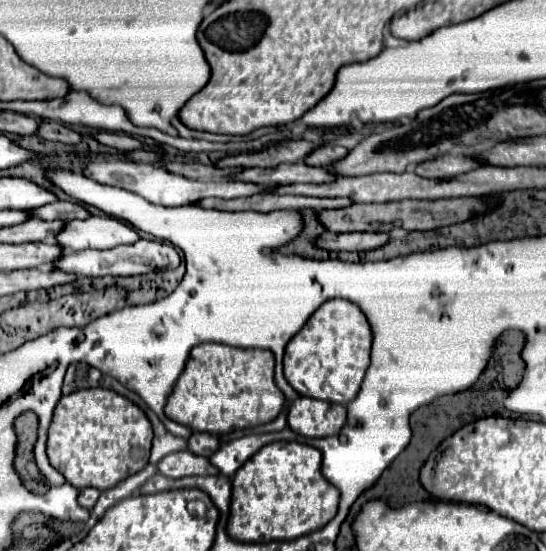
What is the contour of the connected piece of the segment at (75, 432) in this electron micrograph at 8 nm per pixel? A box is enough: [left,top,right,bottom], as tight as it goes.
[47,389,151,491]

